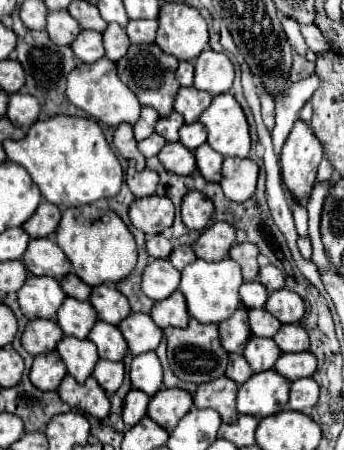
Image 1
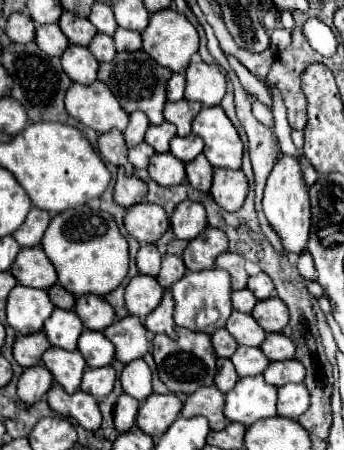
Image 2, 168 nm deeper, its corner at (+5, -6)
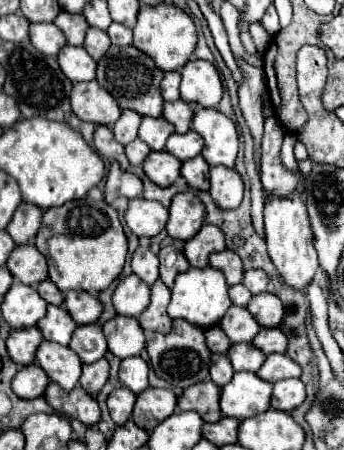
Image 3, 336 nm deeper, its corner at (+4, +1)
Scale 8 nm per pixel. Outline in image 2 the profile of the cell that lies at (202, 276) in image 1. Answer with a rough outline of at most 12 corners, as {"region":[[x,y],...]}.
{"region":[[221,268],[187,272],[171,286],[173,320],[213,334],[231,314]]}

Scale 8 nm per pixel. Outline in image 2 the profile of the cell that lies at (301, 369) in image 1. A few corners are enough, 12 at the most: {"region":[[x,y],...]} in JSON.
{"region":[[297,360],[271,362],[263,372],[273,386],[303,382],[305,368]]}

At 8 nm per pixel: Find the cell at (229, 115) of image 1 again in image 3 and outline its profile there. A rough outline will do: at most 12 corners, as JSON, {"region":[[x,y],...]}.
{"region":[[198,107],[192,127],[208,165],[234,167],[238,133],[218,109]]}

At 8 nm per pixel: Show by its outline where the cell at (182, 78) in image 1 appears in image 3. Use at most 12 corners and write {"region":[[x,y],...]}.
{"region":[[164,73],[160,83],[164,101],[180,97],[180,73]]}

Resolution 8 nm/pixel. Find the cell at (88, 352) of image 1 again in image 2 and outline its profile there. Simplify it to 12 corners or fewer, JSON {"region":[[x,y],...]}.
{"region":[[49,348],[43,364],[67,394],[79,390],[85,360],[77,350]]}

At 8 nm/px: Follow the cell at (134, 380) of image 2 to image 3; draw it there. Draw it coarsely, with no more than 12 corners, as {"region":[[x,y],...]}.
{"region":[[142,357],[120,363],[120,381],[132,393],[148,387],[148,365]]}

